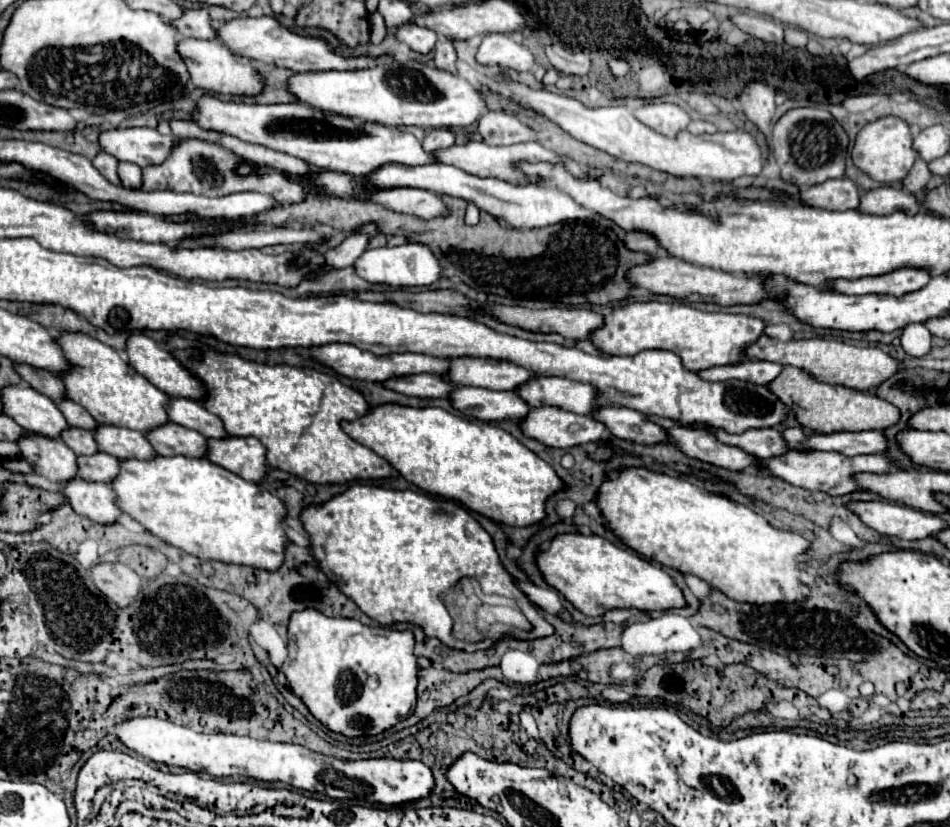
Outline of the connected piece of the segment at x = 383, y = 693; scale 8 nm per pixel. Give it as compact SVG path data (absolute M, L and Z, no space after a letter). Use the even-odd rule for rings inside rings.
M313 608L295 612L289 620L289 658L281 672L287 676L291 690L303 700L309 712L331 732L347 738L377 736L403 722L417 702L417 658L413 654L415 638L411 630L369 628L351 618L329 618Z

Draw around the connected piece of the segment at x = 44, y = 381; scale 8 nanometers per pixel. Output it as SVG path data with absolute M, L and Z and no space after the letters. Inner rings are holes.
M17 364L17 372L21 374L21 378L31 386L35 388L37 392L49 396L51 400L59 402L59 400L65 400L65 384L59 376L53 376L51 372L45 372L41 368L33 368L33 366L27 366L27 364Z

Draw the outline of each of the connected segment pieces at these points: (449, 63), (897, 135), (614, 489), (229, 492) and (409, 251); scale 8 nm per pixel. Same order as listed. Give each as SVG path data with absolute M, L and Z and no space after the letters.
M439 38L437 46L435 46L435 68L437 70L443 70L443 72L451 72L455 74L455 60L457 60L457 54L455 54L455 48L453 48L453 42L449 38Z
M895 116L879 118L875 122L865 124L855 138L851 158L853 158L853 164L861 172L871 176L875 182L889 184L889 182L903 180L907 176L909 168L913 166L913 162L917 160L917 152L913 150L913 140L911 140L911 132L909 132L909 124L903 122L901 118L895 118Z
M627 468L617 480L609 480L609 484L601 486L597 504L607 518L609 528L637 554L649 560L657 560L663 566L677 568L685 574L693 574L727 594L731 600L749 602L755 606L791 604L805 600L801 582L803 562L799 562L799 556L807 554L811 548L809 540L801 534L773 528L761 514L755 514L751 508L735 500L709 494L707 490L683 478L657 474L647 468Z
M157 456L157 460L123 460L121 464L125 464L125 468L121 468L121 480L111 484L111 488L117 492L117 504L121 504L125 514L141 522L157 538L201 560L251 566L267 572L275 572L283 564L285 548L289 544L289 538L283 530L287 508L283 500L269 494L265 488L243 480L223 466L209 462L207 458Z
M403 244L403 246L383 246L383 248L367 248L353 264L355 272L371 282L371 284L389 284L393 288L403 286L429 286L437 278L441 278L441 266L437 264L433 252L421 244Z

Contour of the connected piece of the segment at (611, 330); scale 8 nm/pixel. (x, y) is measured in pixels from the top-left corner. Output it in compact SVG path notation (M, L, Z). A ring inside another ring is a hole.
M633 302L613 308L605 316L601 328L589 334L595 348L607 354L633 356L641 350L659 348L677 354L685 370L699 372L711 366L737 364L743 358L743 350L763 334L765 322L743 314L725 312L701 312L681 302Z

